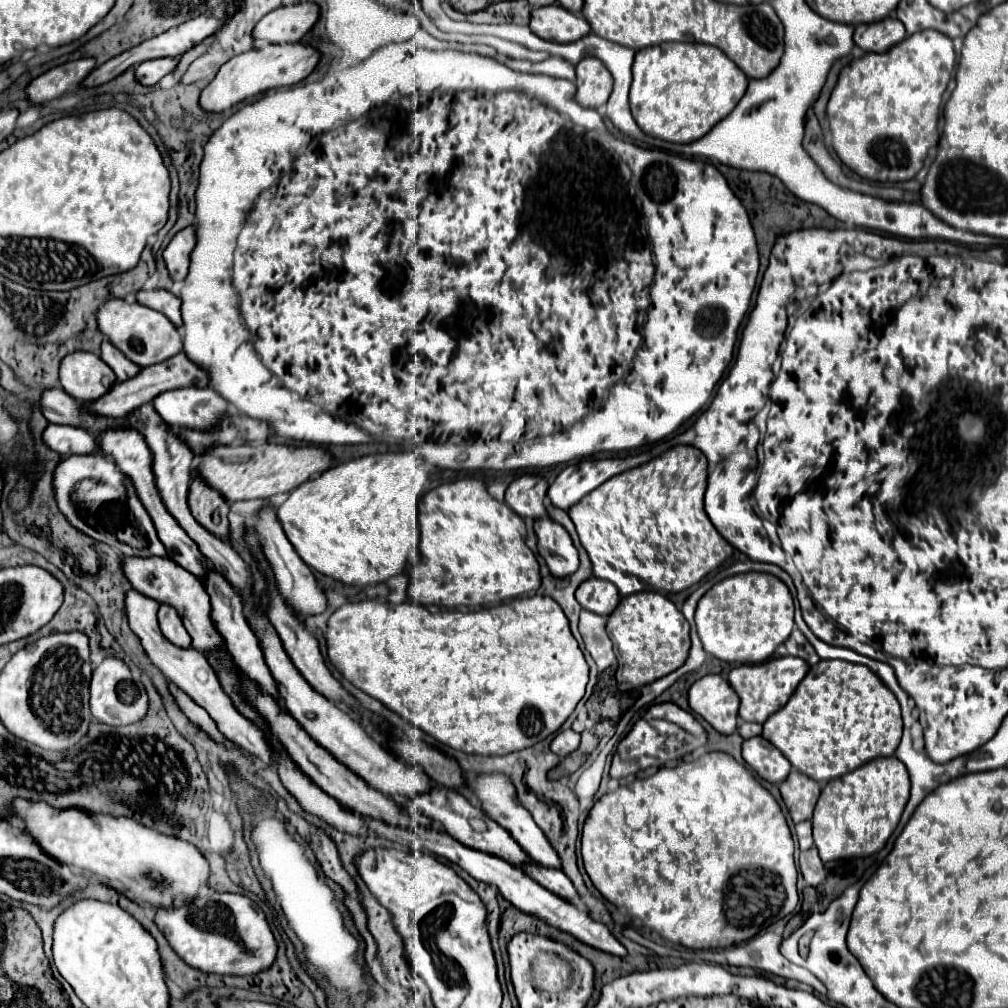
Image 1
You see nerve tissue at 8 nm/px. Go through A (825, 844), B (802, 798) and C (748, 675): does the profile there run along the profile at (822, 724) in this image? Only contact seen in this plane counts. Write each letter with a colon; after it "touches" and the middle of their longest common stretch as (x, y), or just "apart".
A: touches (858, 767)
B: touches (807, 775)
C: touches (789, 698)

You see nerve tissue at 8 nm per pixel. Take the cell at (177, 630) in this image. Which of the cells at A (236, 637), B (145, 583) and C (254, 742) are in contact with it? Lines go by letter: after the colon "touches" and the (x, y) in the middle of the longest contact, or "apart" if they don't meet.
A: apart
B: touches (181, 620)
C: touches (164, 634)

